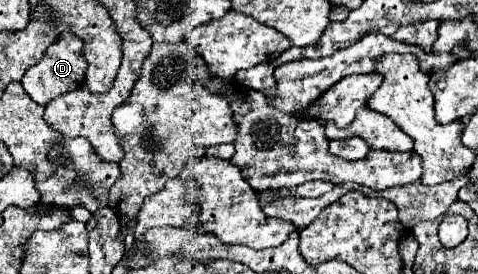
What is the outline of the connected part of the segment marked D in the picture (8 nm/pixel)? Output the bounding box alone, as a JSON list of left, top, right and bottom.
[22,31,86,107]

